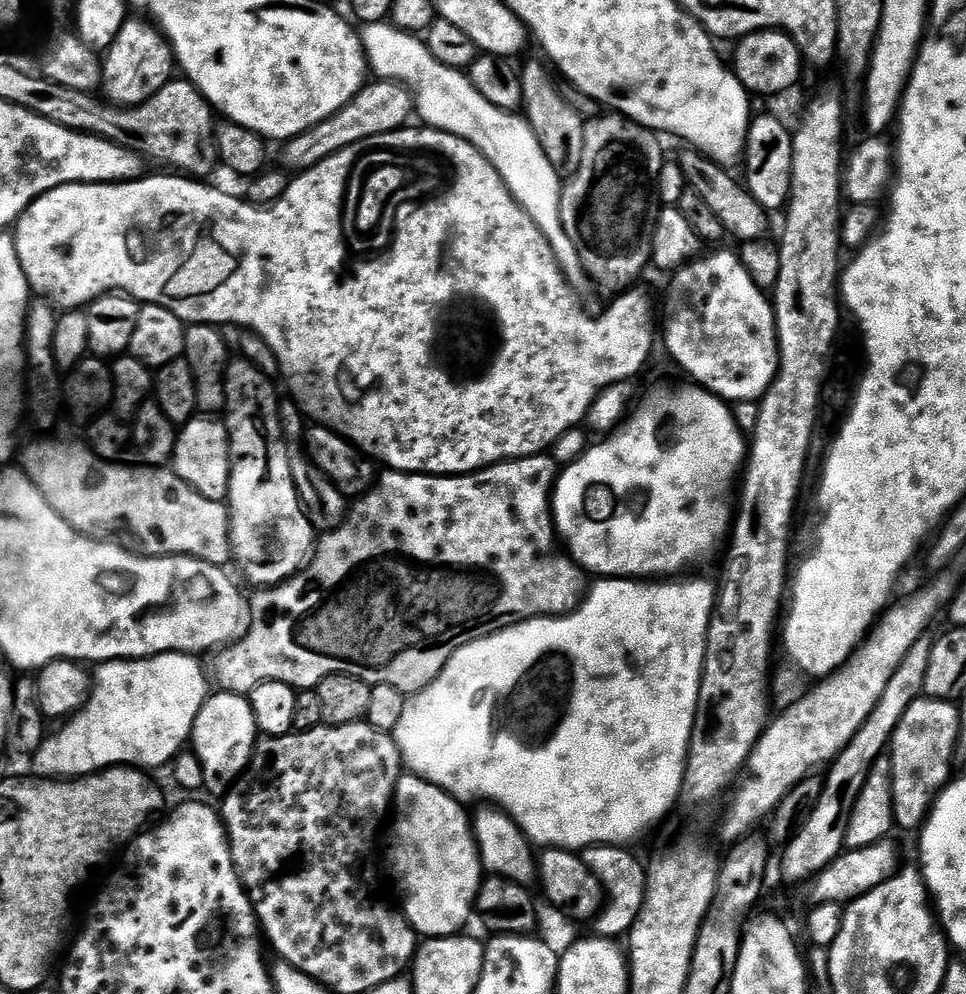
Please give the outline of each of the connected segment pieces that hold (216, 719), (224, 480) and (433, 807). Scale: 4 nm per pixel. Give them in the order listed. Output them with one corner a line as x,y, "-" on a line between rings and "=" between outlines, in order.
223,690
209,695
193,720
190,733
190,748
202,768
204,788
219,794
227,793
236,777
247,768
257,743
258,729
247,695
=
197,414
186,423
179,425
175,433
170,467
182,482
186,482
195,492
217,502
228,494
228,479
232,469
232,454
228,451
228,426
223,419
=
400,774
396,777
396,788
392,791
392,807
390,809
390,823
388,828
388,849
384,856
388,859
388,872
392,875
392,880
396,883
396,888
400,891
400,904
404,917
408,920
408,925
416,931
421,937
435,938
438,936
455,936
461,931
460,928
468,920
468,915
473,915
476,902
476,891
480,888
482,879
482,865
480,862
480,852
476,848
476,839
472,833
472,821
469,813
464,813
465,805
449,792
443,792
438,786
434,786
430,781
423,780
421,776
411,774

